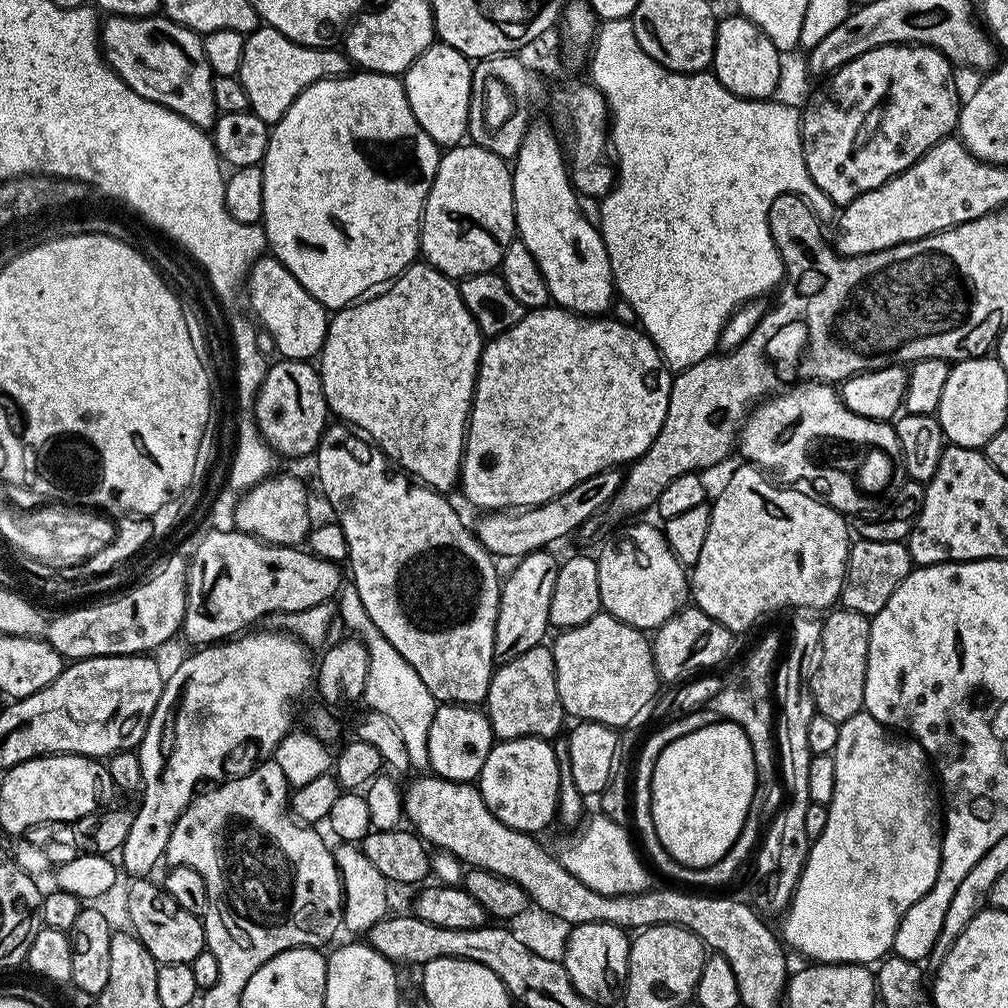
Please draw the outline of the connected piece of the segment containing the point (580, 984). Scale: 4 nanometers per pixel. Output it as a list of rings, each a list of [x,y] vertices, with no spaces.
[[[578,924],[571,929],[568,944],[565,946],[562,963],[570,974],[570,982],[582,998],[586,998],[597,1006],[612,1004],[621,999],[624,994],[624,983],[628,981],[628,949],[630,936],[627,931],[613,924]]]

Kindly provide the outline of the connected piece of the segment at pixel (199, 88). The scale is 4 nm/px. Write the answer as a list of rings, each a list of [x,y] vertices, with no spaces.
[[[163,14],[108,16],[100,30],[100,46],[109,66],[134,94],[158,102],[202,130],[216,125],[214,73],[206,58],[204,41],[197,33],[175,24]]]

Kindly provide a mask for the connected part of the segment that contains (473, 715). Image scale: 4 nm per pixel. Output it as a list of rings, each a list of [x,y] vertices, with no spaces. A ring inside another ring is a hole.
[[[441,703],[430,722],[428,768],[443,780],[475,781],[493,743],[492,724],[483,711],[473,710],[467,704]]]

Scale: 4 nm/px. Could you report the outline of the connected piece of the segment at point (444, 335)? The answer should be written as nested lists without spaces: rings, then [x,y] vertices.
[[[427,262],[412,263],[391,281],[384,291],[376,294],[381,296],[373,295],[371,298],[361,299],[357,303],[339,309],[329,319],[324,349],[318,357],[320,384],[324,388],[328,411],[337,421],[351,426],[357,433],[367,437],[401,473],[407,474],[413,481],[423,484],[425,488],[433,488],[435,492],[448,494],[451,493],[452,487],[457,487],[460,479],[460,465],[464,463],[464,440],[468,437],[468,418],[472,414],[472,400],[476,396],[476,375],[480,369],[480,355],[484,352],[486,340],[480,327],[474,322],[470,310],[466,310],[466,302],[462,302],[459,287]]]

